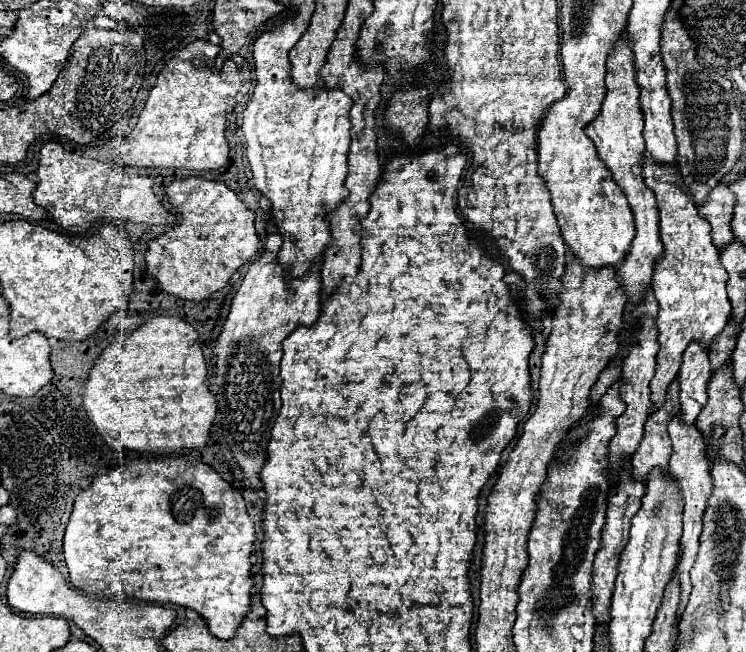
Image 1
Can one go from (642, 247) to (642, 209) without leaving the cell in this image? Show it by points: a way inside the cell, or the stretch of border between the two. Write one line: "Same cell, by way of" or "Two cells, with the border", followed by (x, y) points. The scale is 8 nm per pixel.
Same cell, by way of (641, 228)

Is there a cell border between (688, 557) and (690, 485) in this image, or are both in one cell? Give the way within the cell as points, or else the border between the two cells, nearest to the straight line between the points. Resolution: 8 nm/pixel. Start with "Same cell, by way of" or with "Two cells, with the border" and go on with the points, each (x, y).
Same cell, by way of (690, 535), (688, 501)

